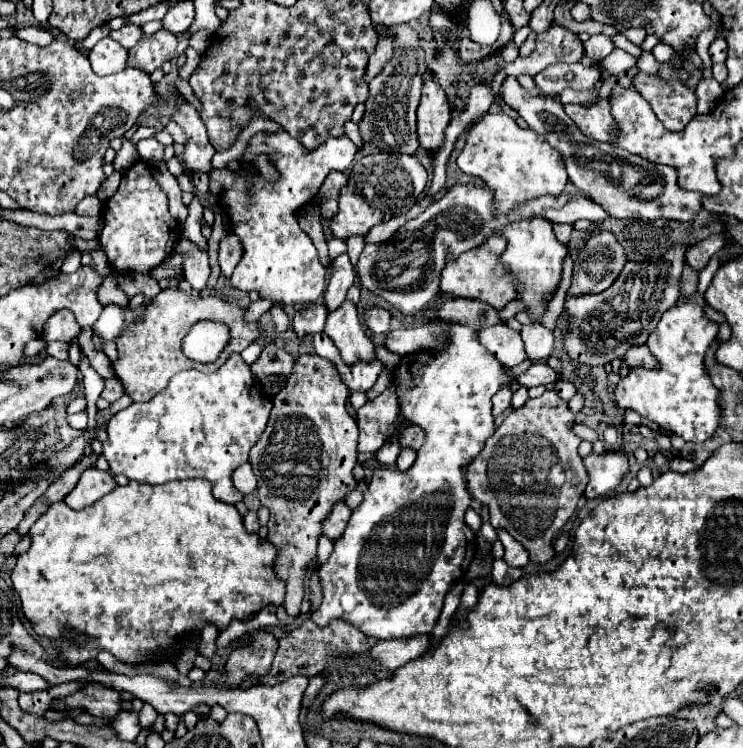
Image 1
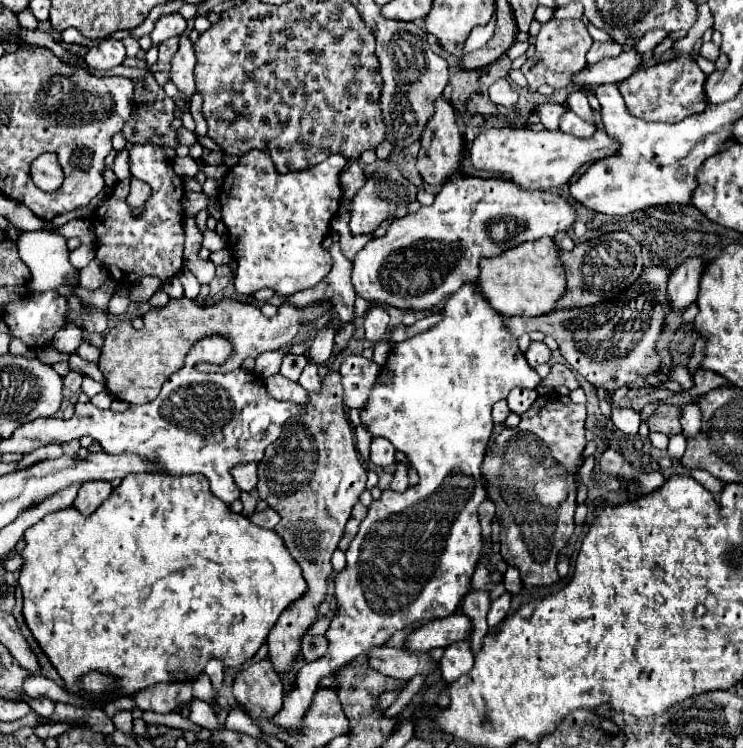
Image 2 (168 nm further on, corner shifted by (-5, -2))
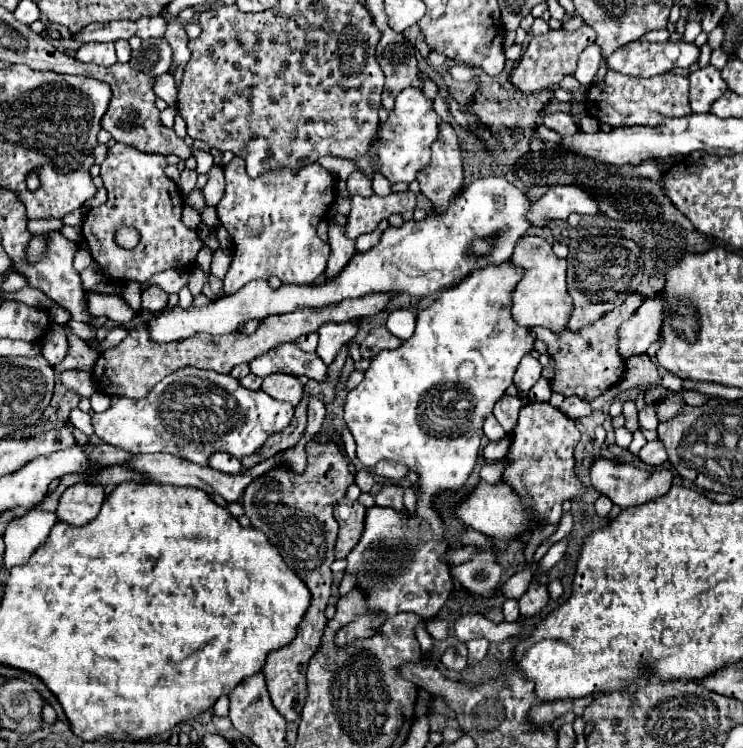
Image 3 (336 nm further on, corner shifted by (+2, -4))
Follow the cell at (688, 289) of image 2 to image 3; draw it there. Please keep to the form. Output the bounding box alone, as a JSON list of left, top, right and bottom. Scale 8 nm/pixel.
[618,294,666,358]

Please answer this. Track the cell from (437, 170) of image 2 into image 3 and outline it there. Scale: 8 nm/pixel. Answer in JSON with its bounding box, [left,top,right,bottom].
[416,122,462,210]

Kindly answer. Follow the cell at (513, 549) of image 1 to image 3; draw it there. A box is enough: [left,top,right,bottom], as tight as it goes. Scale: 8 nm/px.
[502,598,520,622]

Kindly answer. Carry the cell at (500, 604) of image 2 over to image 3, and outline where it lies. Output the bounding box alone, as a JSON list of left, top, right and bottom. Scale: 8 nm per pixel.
[466,638,488,664]

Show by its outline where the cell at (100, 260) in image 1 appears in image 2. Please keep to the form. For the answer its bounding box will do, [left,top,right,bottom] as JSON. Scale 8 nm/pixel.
[45,220,95,246]

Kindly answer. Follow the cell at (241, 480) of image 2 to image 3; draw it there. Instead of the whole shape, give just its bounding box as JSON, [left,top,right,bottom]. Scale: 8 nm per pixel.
[210,454,244,474]

